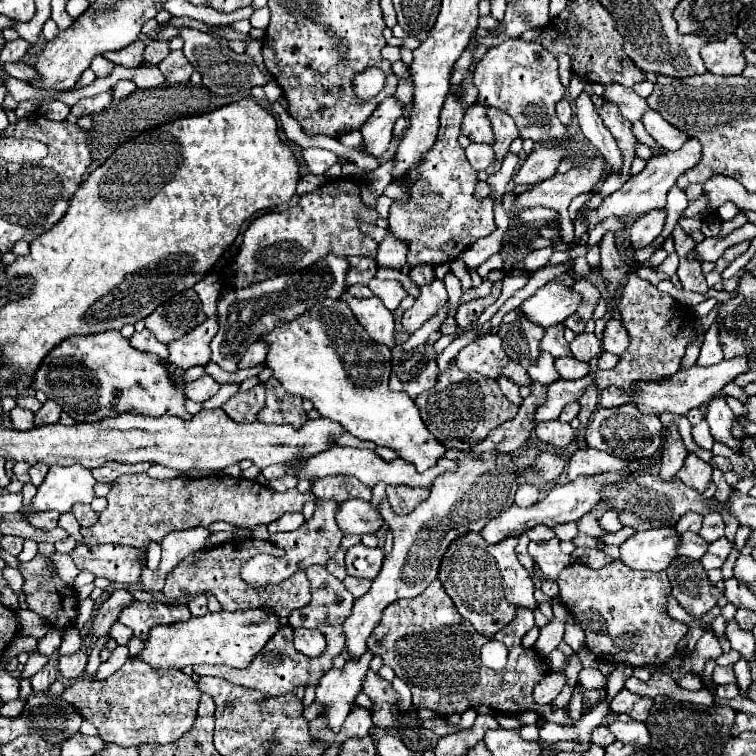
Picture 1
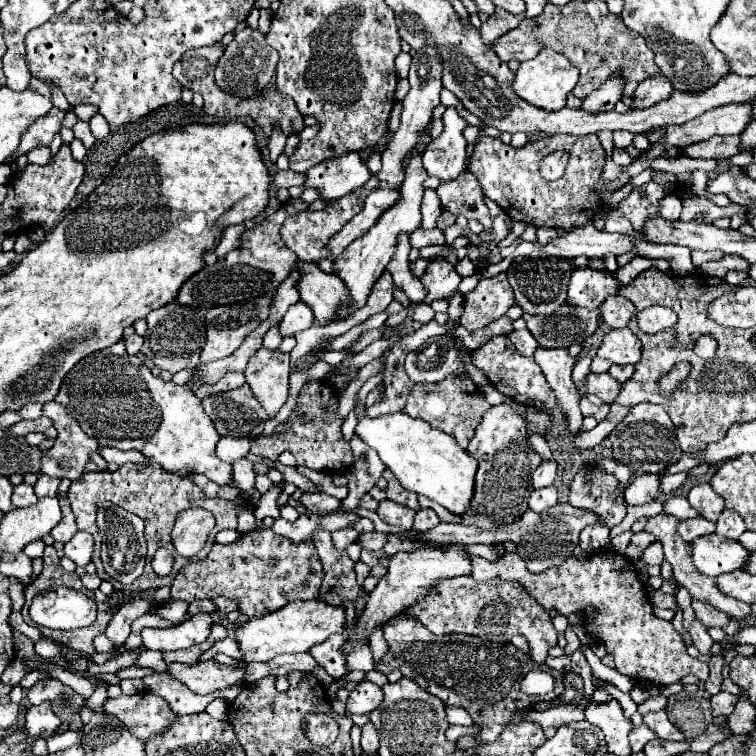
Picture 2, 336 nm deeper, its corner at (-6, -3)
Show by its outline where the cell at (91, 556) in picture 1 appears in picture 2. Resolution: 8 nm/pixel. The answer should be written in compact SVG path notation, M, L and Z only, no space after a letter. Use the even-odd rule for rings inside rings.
M78 531L66 545L64 545L64 555L68 559L72 559L76 565L86 567L90 563L92 557L92 549L94 549L94 541L90 533Z

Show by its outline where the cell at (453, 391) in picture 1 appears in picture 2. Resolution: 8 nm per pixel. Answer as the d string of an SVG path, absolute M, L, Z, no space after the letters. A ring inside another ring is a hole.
M462 377L462 379L444 379L434 385L426 385L426 383L416 385L410 393L410 399L408 399L408 405L404 411L414 419L420 417L426 423L430 423L432 427L436 427L444 433L450 433L458 441L458 445L462 449L466 449L468 441L474 435L476 425L482 421L482 415L488 409L490 409L490 405L482 399L482 393L472 385L472 381Z

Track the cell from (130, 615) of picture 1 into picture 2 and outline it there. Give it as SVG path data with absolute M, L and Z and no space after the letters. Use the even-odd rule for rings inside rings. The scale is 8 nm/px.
M208 613L192 615L186 623L172 629L144 629L142 645L154 651L176 651L188 649L196 643L202 643L210 635L212 619Z

